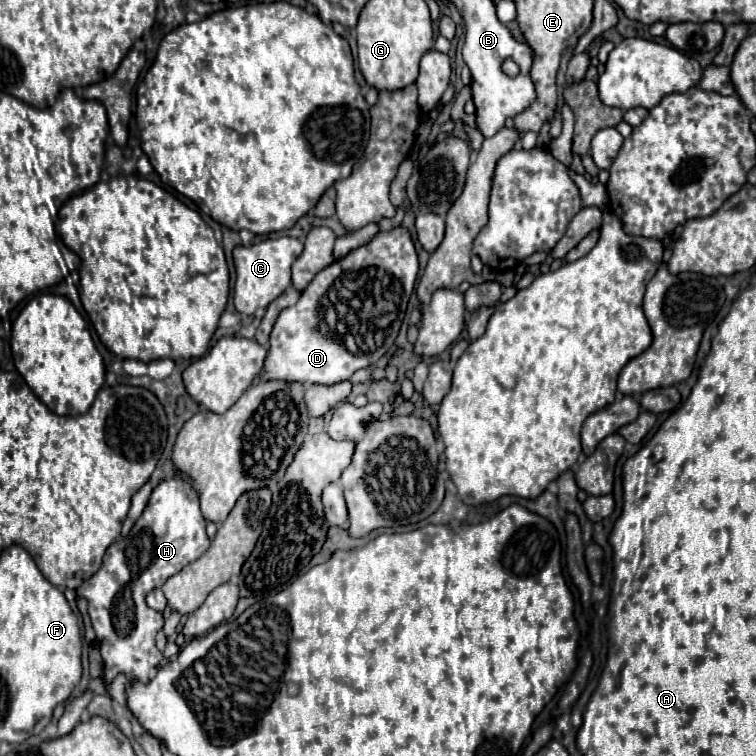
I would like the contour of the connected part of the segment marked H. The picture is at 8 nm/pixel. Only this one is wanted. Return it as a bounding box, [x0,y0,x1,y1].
[77,471,209,683]

